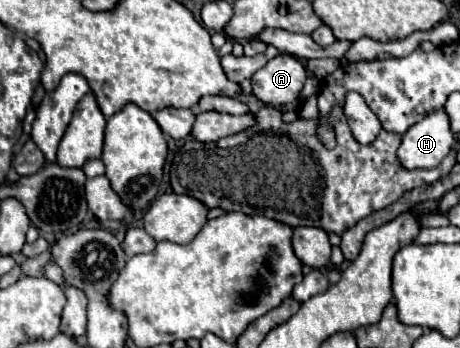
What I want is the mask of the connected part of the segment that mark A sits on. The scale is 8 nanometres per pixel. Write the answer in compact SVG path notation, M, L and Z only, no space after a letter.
M278 55L252 75L252 93L266 105L286 105L300 99L304 81L304 65L292 55Z

